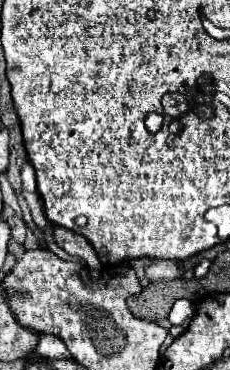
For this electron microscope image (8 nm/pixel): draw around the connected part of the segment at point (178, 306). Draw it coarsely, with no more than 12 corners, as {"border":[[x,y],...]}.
{"border":[[178,299],[168,319],[172,325],[192,319],[196,305],[188,299]]}

